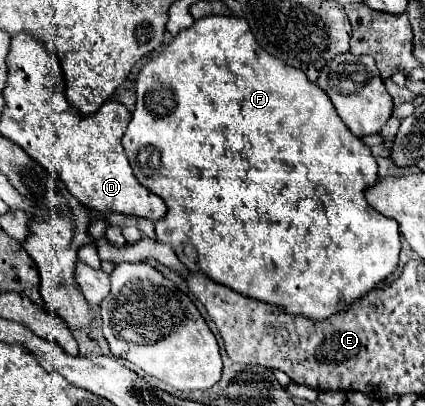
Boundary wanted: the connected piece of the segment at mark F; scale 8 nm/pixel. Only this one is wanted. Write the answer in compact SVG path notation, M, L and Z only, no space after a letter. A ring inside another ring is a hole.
M206 16L196 20L190 28L180 30L156 58L152 58L136 78L136 108L132 112L132 120L128 130L122 136L122 146L126 158L134 170L134 176L142 186L150 192L158 194L166 206L168 214L156 222L156 236L158 242L170 242L176 248L180 260L188 266L188 270L200 270L208 278L238 290L250 298L282 306L288 314L306 316L314 320L328 318L338 310L346 310L346 306L366 294L382 280L386 280L398 266L398 252L400 252L400 230L392 218L386 218L378 210L374 210L364 192L372 188L378 180L378 166L370 152L370 148L346 130L346 124L334 114L334 106L326 92L310 82L302 70L288 66L286 62L266 54L250 32L246 20L236 16ZM184 244L192 244L198 252L196 260L190 260L184 254Z

